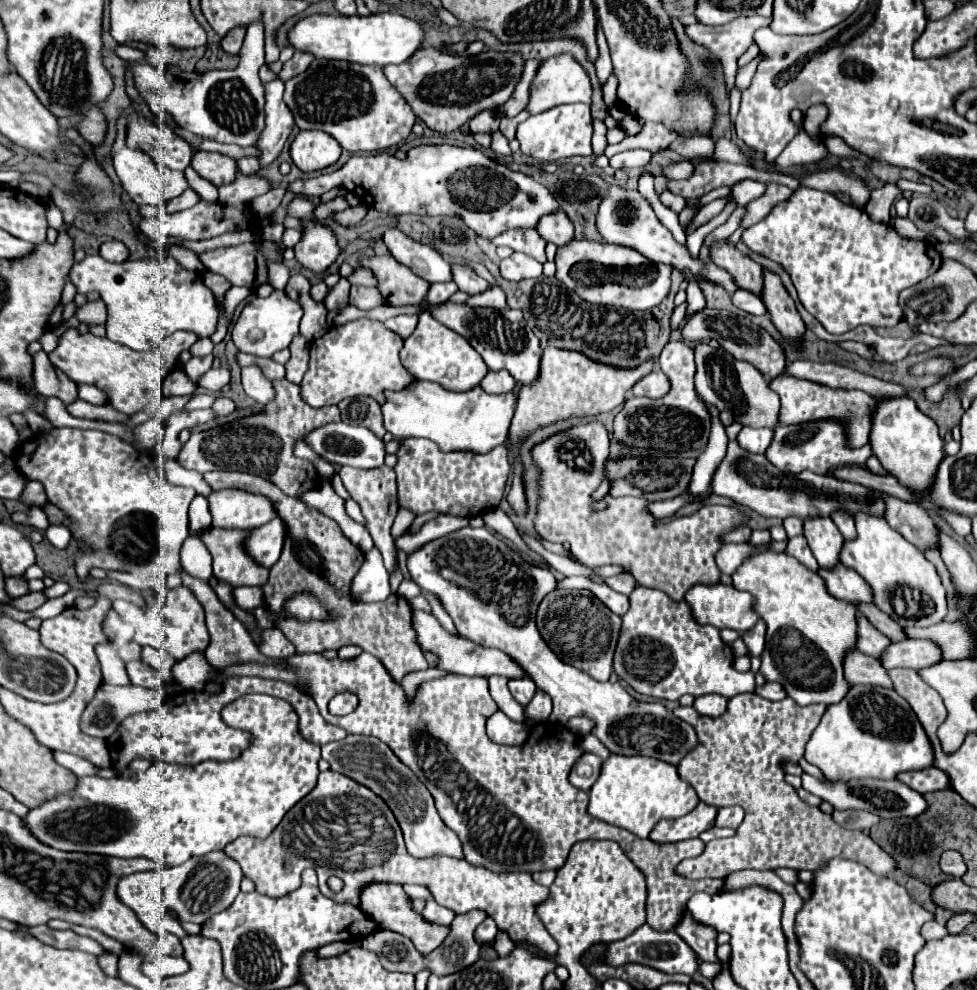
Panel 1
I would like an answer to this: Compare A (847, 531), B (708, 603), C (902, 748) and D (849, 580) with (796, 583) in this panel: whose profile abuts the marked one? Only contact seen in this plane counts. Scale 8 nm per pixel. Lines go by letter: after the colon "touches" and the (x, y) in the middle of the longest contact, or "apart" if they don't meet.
A: apart
B: touches (751, 595)
C: touches (842, 697)
D: touches (831, 593)

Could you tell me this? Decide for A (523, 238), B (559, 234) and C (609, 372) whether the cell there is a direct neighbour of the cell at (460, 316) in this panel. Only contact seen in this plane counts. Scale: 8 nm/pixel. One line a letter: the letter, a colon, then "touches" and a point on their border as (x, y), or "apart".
A: apart
B: apart
C: touches (539, 371)

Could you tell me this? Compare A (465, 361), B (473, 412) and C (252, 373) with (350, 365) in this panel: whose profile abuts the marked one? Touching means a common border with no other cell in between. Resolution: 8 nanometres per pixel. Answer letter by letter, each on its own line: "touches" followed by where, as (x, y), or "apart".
A: touches (401, 362)
B: touches (394, 390)
C: apart

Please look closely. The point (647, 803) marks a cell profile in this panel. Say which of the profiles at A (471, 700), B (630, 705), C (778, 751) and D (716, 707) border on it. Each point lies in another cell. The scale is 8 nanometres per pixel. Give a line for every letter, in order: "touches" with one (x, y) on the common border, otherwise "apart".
A: touches (610, 823)
B: touches (644, 755)
C: touches (687, 782)
D: apart

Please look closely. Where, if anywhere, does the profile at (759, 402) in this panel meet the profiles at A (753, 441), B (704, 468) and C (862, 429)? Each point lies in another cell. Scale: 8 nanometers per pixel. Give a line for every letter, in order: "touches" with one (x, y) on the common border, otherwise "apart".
A: touches (759, 427)
B: touches (714, 406)
C: touches (778, 398)

